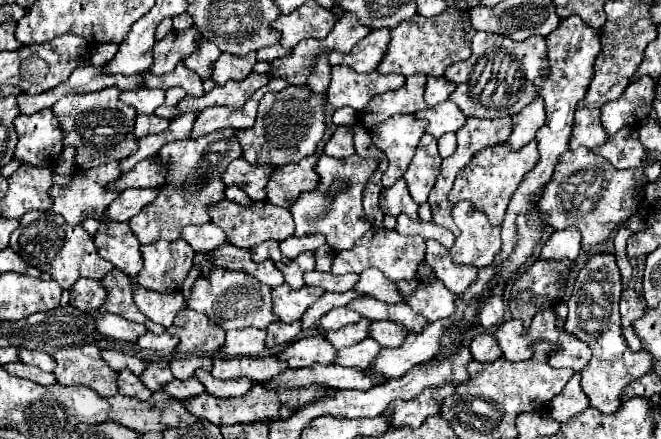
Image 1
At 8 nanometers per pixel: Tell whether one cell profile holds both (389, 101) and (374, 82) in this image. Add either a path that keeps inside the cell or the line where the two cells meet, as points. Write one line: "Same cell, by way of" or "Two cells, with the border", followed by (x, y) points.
Two cells, with the border (358, 114), (367, 107), (368, 102), (374, 96), (401, 88), (406, 83), (406, 77)

